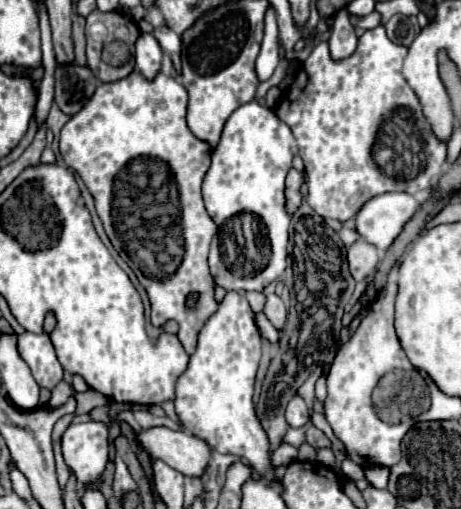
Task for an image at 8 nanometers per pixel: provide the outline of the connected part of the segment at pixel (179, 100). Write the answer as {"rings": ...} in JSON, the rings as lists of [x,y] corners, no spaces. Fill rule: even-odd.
{"rings":[[[134,69],[120,81],[100,83],[90,101],[62,127],[60,155],[88,187],[110,243],[146,289],[152,303],[152,325],[160,327],[168,319],[178,321],[182,327],[180,343],[192,355],[196,335],[202,323],[218,309],[218,303],[214,301],[214,279],[208,271],[208,249],[216,233],[216,223],[210,219],[202,199],[202,183],[210,169],[210,145],[194,137],[188,129],[186,103],[188,95],[184,85],[162,71],[152,81]],[[190,293],[198,295],[192,307],[186,303]]]}

